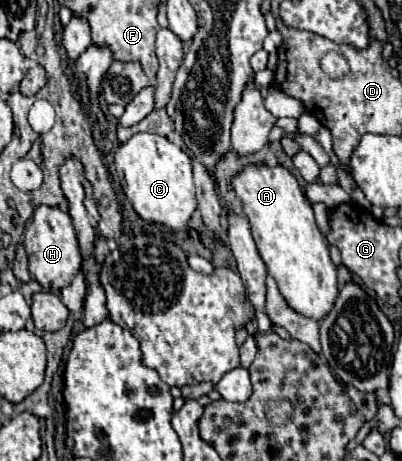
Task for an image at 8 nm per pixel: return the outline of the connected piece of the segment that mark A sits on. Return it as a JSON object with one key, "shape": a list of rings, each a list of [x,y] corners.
{"shape":[[[248,166],[232,180],[236,194],[242,198],[242,212],[252,224],[252,236],[258,252],[274,276],[280,294],[288,306],[312,320],[322,320],[338,296],[336,266],[328,254],[328,240],[318,230],[310,202],[302,186],[284,166]]]}

